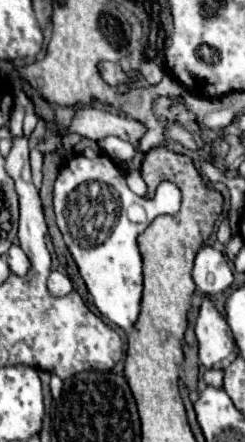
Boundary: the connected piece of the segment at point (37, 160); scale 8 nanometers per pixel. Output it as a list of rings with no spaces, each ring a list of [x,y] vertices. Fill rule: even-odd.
[[[30,150],[30,166],[32,166],[32,180],[36,184],[36,188],[40,189],[42,184],[42,164],[44,164],[44,156],[40,150]]]

